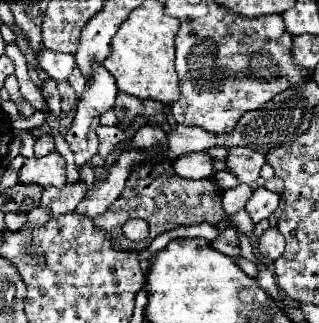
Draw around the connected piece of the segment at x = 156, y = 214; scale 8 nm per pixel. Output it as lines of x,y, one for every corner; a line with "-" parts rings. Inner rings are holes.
153,154
145,164
137,164
133,168
125,190
117,198
117,202
111,204
111,208
97,216
93,222
97,228
103,228
109,238
113,240
113,246
119,250
135,250
141,252
149,246
149,242
177,226
189,226
189,224
219,224
223,220
223,208
221,208
221,188
215,186
211,178
205,180
185,180
173,172
171,162
163,154
-
129,218
143,218
149,224
149,236
141,242
129,242
127,238
121,238
121,228

